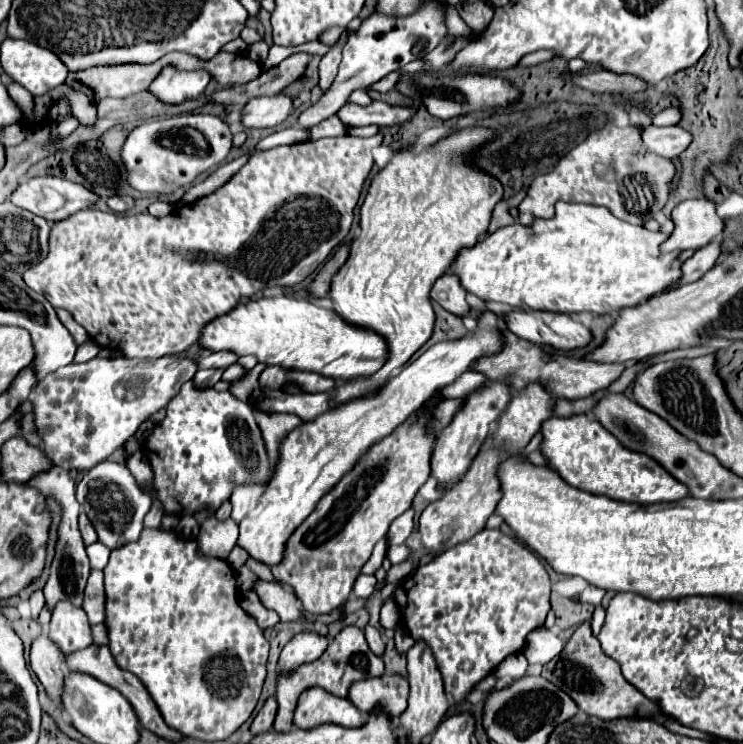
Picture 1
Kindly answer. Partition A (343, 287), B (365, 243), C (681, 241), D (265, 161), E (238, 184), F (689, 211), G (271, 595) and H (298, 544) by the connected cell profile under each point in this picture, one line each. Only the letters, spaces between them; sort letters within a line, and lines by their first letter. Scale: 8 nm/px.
A B
C F
D E
G
H

